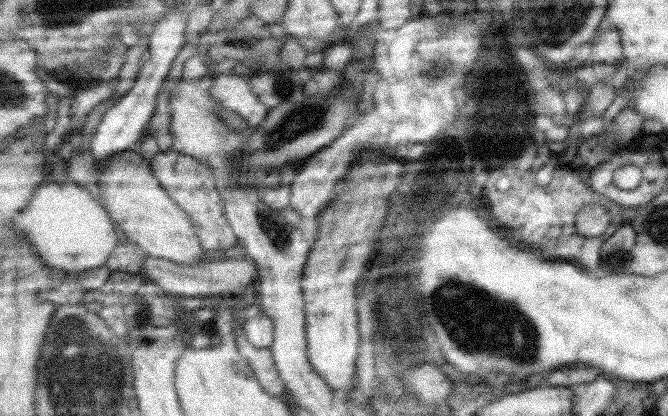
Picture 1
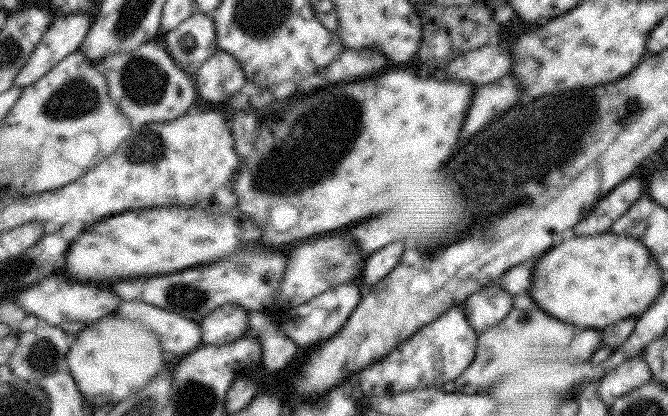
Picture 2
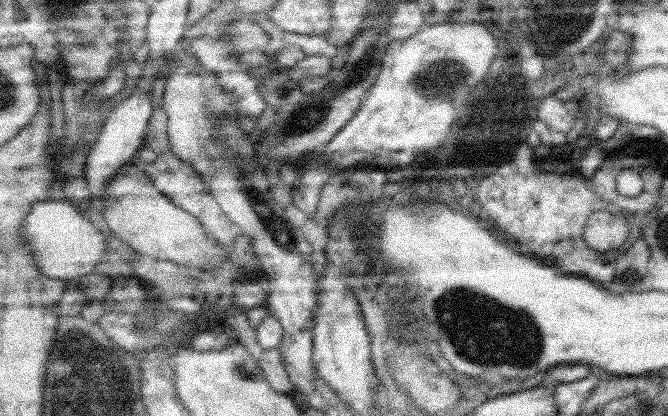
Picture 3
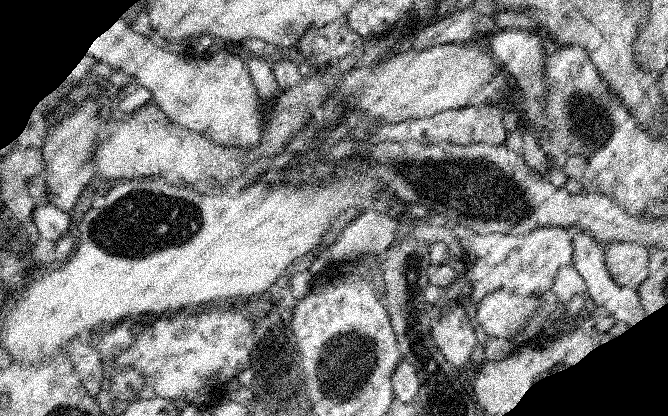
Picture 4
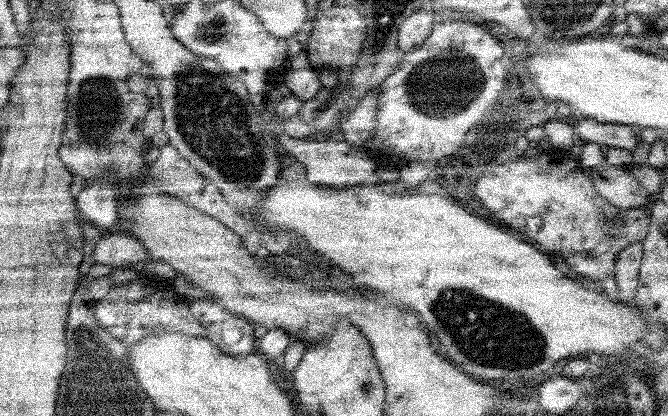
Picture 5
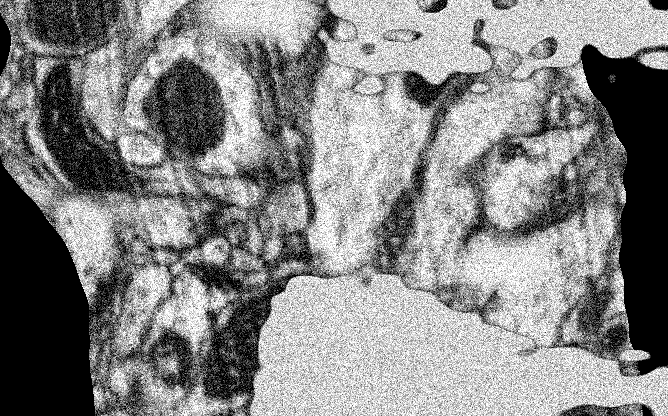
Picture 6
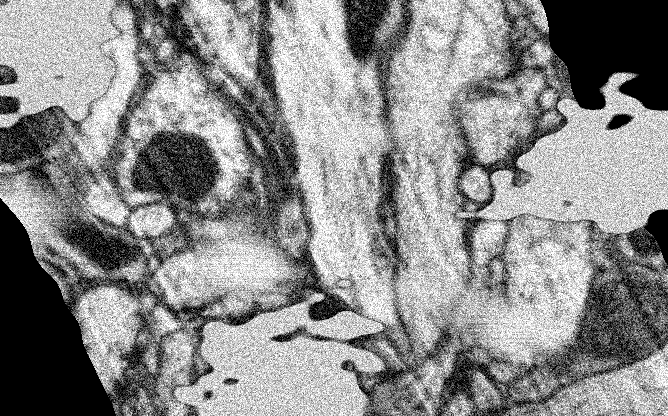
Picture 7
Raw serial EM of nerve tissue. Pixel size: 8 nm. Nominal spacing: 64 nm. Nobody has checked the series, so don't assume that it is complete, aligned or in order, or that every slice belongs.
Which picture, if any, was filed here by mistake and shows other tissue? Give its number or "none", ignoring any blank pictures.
2

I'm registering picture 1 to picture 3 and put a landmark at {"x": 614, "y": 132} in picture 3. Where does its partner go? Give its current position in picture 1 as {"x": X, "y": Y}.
{"x": 617, "y": 129}

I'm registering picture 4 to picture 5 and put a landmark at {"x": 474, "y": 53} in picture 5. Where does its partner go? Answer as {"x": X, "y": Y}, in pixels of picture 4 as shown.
{"x": 346, "y": 407}

